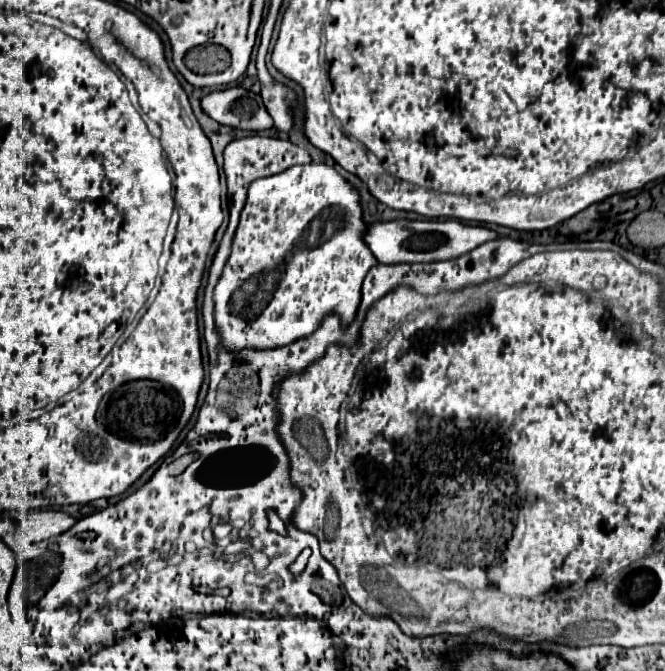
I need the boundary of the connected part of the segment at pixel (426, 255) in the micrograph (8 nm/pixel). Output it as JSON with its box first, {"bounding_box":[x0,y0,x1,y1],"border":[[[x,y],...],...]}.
{"bounding_box":[364,219,498,263],"border":[[[394,219],[384,223],[372,223],[366,227],[364,241],[378,263],[426,263],[452,259],[476,249],[488,239],[496,239],[498,235],[484,227],[462,225],[460,221],[410,221],[410,219]]]}

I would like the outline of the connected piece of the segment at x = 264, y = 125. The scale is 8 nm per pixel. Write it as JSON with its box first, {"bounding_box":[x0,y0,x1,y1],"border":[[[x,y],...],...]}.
{"bounding_box":[200,87,272,131],"border":[[[244,87],[212,91],[200,101],[200,105],[210,119],[232,129],[264,131],[272,127],[272,117],[268,117],[262,97]]]}

